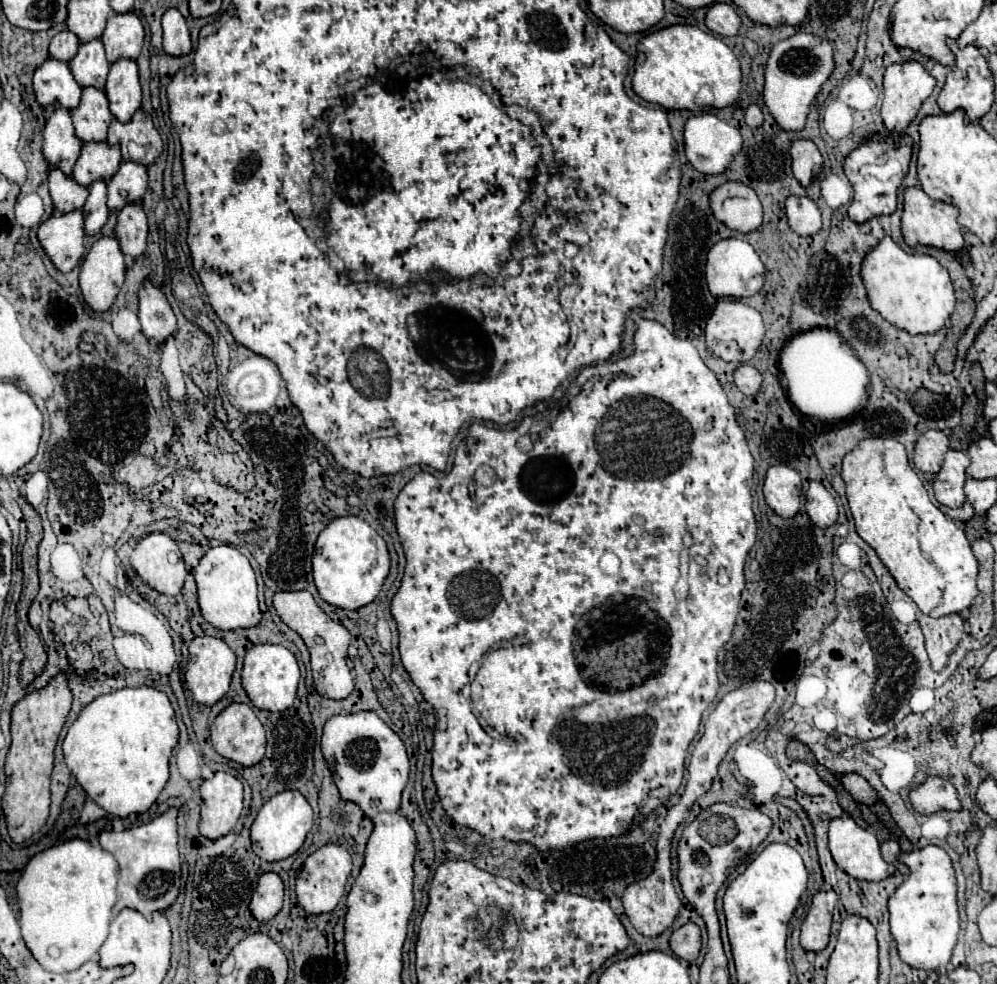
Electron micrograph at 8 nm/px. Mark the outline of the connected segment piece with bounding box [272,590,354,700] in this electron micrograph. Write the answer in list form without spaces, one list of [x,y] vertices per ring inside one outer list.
[[[300,590],[300,592],[276,592],[272,598],[274,610],[276,614],[282,618],[282,622],[292,628],[294,632],[298,632],[302,636],[302,640],[308,646],[310,652],[310,662],[312,662],[312,674],[314,674],[314,688],[320,696],[324,698],[332,698],[332,700],[344,700],[352,694],[354,690],[354,678],[350,674],[350,668],[346,664],[346,652],[348,652],[348,644],[350,644],[350,632],[330,620],[322,608],[316,604],[314,596],[308,590]]]

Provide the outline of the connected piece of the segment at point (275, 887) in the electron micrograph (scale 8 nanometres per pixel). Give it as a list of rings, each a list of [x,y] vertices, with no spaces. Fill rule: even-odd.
[[[266,872],[260,876],[256,892],[250,902],[250,912],[256,920],[270,920],[282,910],[284,884],[276,872]]]

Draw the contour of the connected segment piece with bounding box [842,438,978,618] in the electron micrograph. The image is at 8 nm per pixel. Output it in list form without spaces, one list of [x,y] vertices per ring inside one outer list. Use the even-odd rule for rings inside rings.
[[[868,438],[862,440],[852,452],[844,456],[842,478],[846,482],[846,498],[854,518],[858,536],[868,542],[882,564],[888,568],[898,588],[908,594],[918,608],[932,618],[940,618],[952,612],[968,610],[972,600],[978,596],[976,574],[978,562],[970,550],[970,542],[962,528],[954,520],[948,520],[928,498],[918,474],[910,468],[904,446],[892,438]]]

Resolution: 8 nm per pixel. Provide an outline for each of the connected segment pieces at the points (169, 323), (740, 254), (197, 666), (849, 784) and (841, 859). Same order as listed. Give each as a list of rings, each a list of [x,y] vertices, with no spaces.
[[[144,278],[144,282],[140,284],[138,300],[142,332],[146,334],[150,344],[162,344],[170,334],[176,332],[176,316],[166,294],[158,286],[154,286],[150,278]]]
[[[736,238],[720,240],[708,252],[706,284],[714,296],[732,296],[732,298],[752,296],[764,284],[764,264],[760,262],[758,254],[754,252],[754,248],[748,242],[736,240]]]
[[[200,636],[190,642],[190,658],[188,658],[188,672],[186,672],[186,684],[194,696],[196,702],[200,704],[216,704],[230,688],[232,674],[236,668],[236,654],[232,648],[218,638],[212,636]]]
[[[846,774],[842,776],[842,786],[850,792],[850,796],[866,806],[876,804],[876,790],[858,774]]]
[[[840,816],[830,822],[830,836],[828,836],[828,848],[832,852],[834,862],[840,870],[844,870],[848,876],[856,880],[884,880],[890,876],[890,864],[886,864],[880,856],[880,844],[872,832],[866,832],[860,828],[850,816]]]

